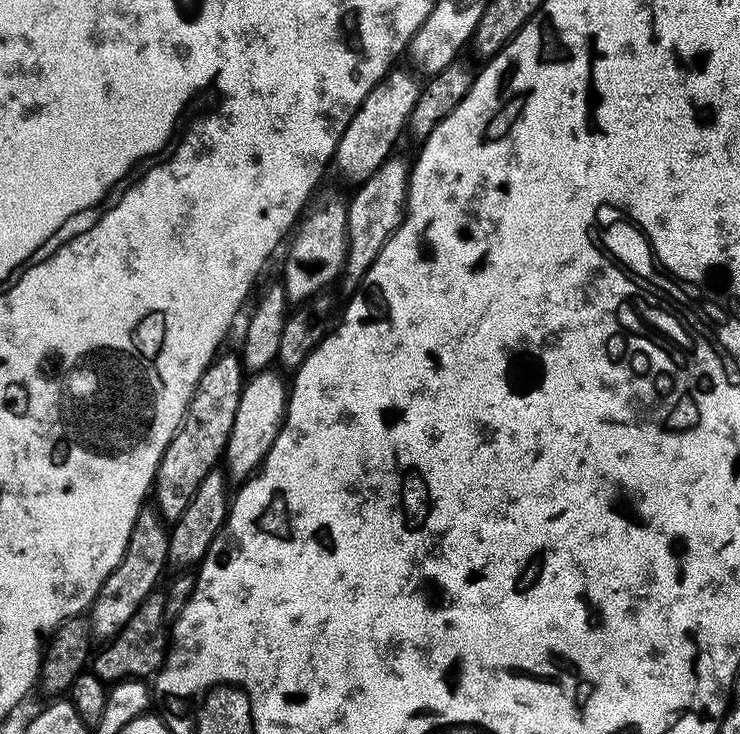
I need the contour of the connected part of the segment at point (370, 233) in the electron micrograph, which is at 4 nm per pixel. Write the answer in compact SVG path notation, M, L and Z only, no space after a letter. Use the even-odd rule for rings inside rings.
M399 154L389 156L370 178L359 185L352 200L347 201L348 213L346 226L348 227L348 257L344 263L342 285L345 293L351 294L359 289L365 274L378 258L382 246L386 246L389 238L395 234L402 221L408 203L408 181L410 179L409 161L404 161Z

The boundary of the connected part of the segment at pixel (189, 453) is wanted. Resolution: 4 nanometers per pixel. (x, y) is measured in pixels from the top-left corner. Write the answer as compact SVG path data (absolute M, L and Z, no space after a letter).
M217 355L202 374L188 403L184 420L160 459L154 481L154 506L165 521L177 520L182 510L190 506L190 498L194 498L198 482L202 482L202 478L206 478L206 474L221 463L230 430L234 430L234 414L238 414L246 373L239 355L224 355Z

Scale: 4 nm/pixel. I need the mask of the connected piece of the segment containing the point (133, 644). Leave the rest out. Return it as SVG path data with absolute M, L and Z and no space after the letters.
M154 590L138 606L134 618L126 622L124 629L103 645L104 649L95 653L91 661L91 671L95 672L105 685L117 684L119 680L129 678L148 678L164 667L170 647L170 621L166 614L165 593Z

